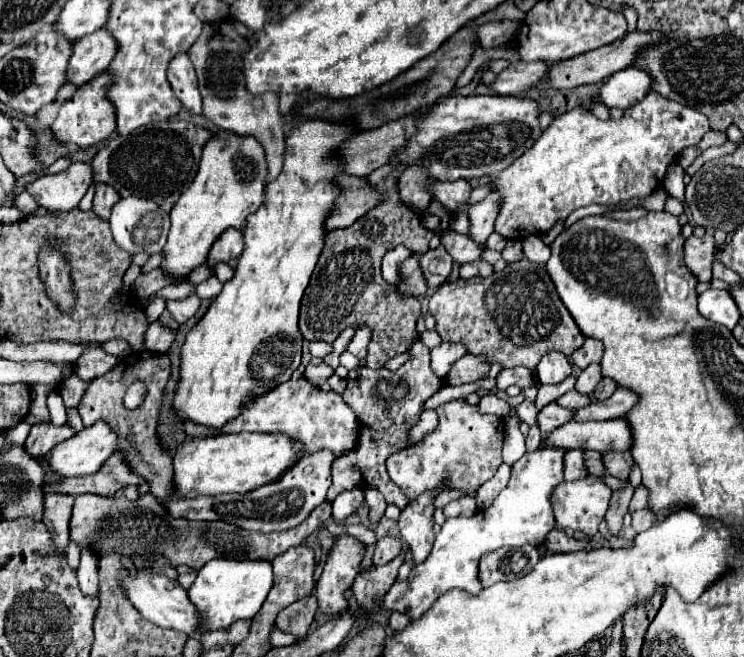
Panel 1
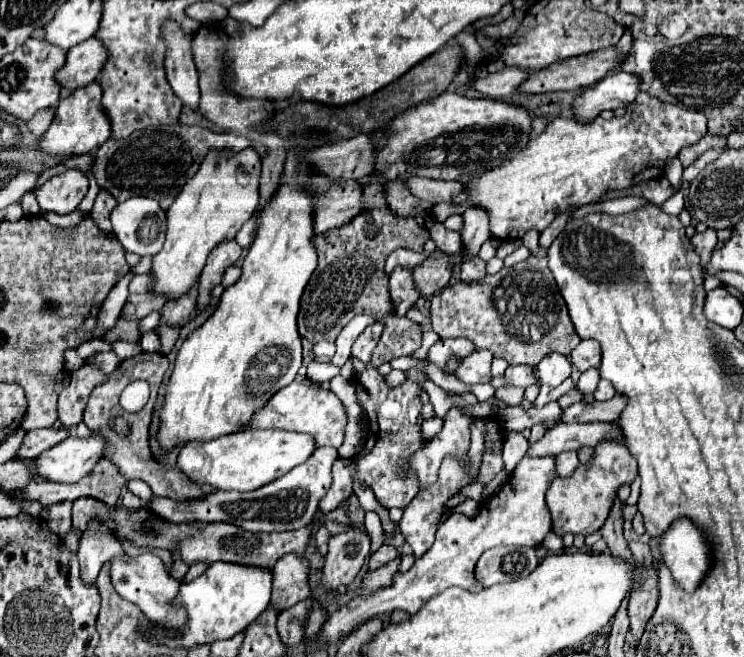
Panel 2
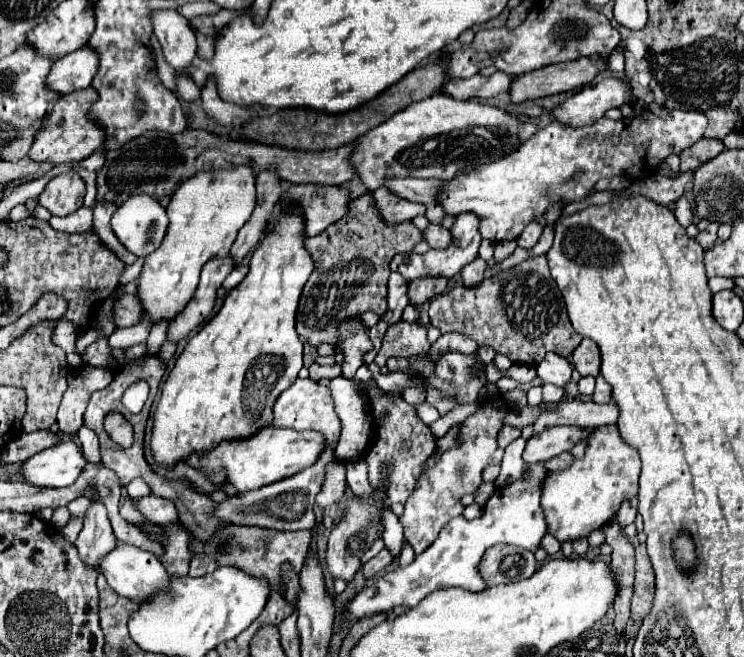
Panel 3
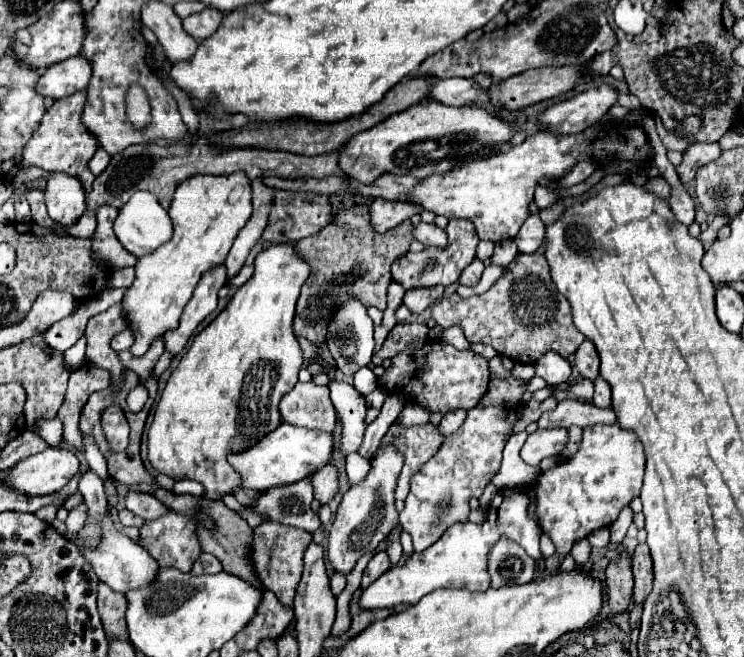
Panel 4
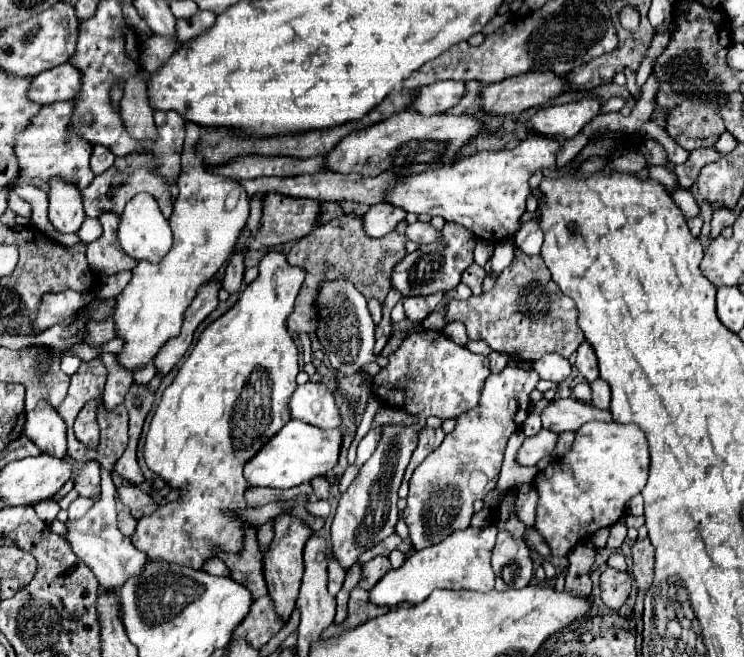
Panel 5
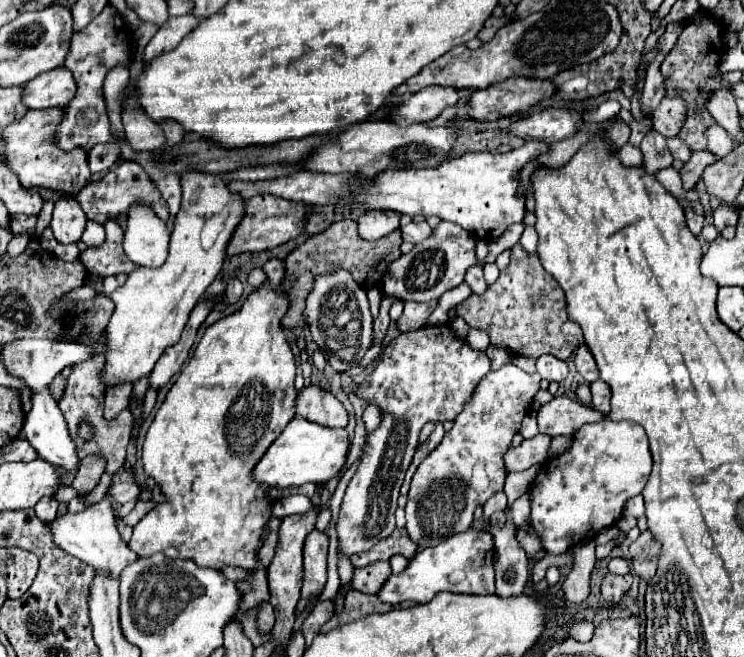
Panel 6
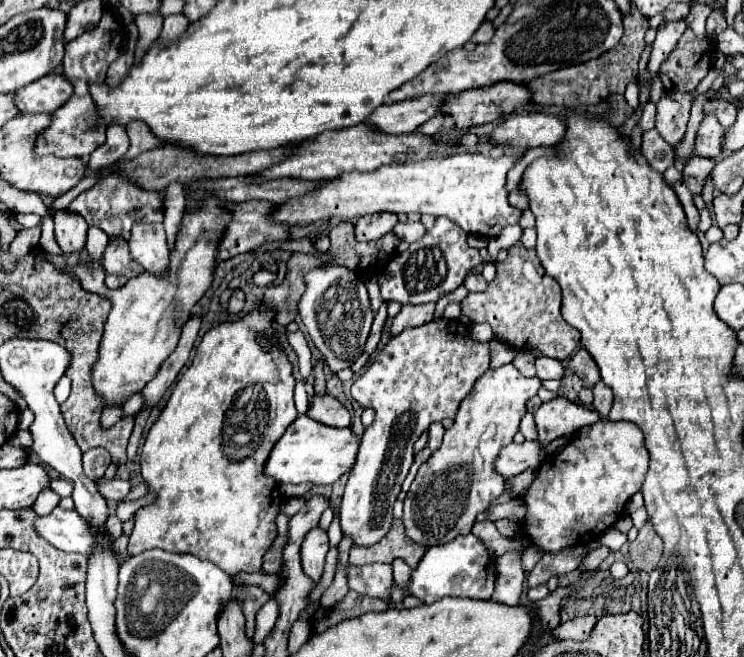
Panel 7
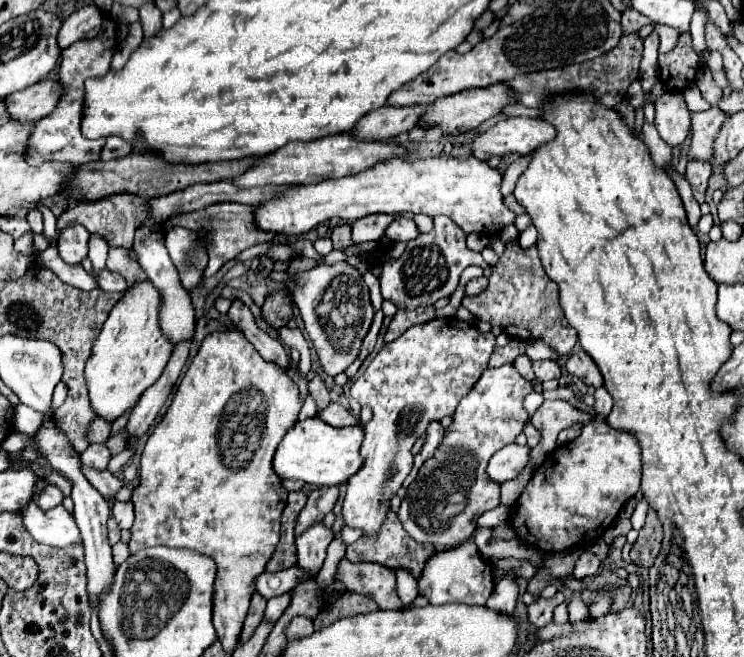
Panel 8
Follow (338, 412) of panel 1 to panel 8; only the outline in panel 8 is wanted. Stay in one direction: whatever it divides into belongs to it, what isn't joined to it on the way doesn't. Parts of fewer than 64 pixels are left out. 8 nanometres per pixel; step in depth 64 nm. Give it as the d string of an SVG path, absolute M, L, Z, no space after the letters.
M336 402L326 406L326 410L320 410L316 416L320 420L324 420L326 424L336 426L336 428L344 428L344 426L354 426L356 424L356 418L342 404L336 404Z

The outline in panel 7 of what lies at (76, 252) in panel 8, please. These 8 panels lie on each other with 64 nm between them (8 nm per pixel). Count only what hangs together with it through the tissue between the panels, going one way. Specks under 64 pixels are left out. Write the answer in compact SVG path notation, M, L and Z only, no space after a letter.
M56 210L54 212L54 234L56 242L64 252L82 250L86 242L86 222L78 218L78 214L70 214L70 210Z

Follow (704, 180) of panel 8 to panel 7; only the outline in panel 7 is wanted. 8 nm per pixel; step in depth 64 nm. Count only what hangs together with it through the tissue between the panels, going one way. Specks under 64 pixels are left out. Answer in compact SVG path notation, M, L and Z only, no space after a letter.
M698 154L690 156L690 160L684 166L684 184L688 186L688 190L692 194L700 194L702 184L708 178L714 164L716 162L712 158L704 158L704 156L698 156Z

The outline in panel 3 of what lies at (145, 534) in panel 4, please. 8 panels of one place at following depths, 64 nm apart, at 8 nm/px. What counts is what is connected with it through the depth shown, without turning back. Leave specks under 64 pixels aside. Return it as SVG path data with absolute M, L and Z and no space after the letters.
M170 524L170 526L160 526L166 530L166 544L164 544L164 554L160 556L160 562L168 570L168 574L174 576L186 576L188 574L188 564L190 564L190 550L188 550L188 532L182 530L180 524Z

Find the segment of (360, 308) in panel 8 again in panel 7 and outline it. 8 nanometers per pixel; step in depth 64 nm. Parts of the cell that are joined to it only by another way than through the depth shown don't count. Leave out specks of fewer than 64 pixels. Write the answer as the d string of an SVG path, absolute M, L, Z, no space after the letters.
M344 266L316 268L306 274L306 292L298 302L298 310L312 342L330 370L338 374L340 370L350 368L366 346L370 322L374 318L362 278Z

